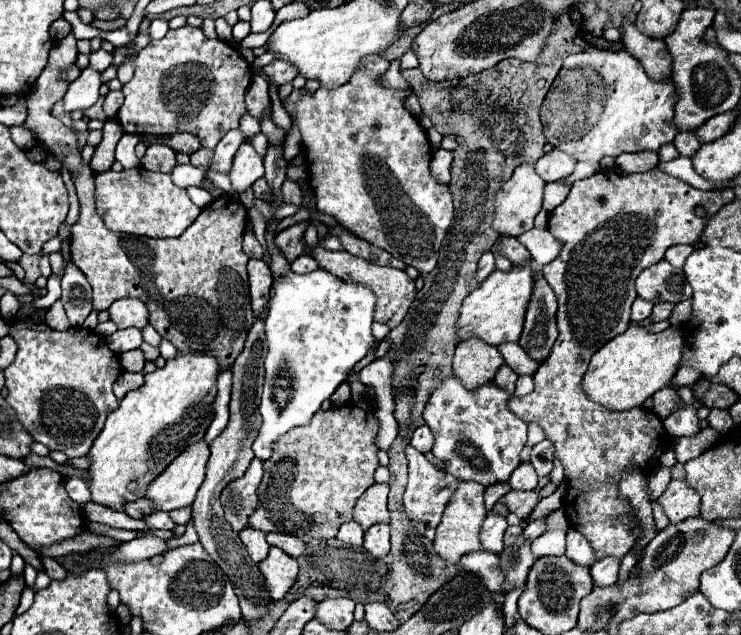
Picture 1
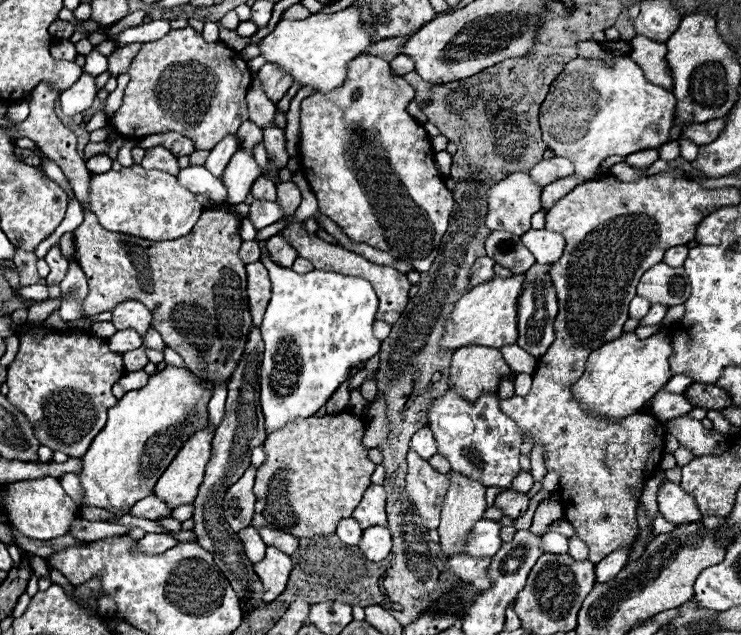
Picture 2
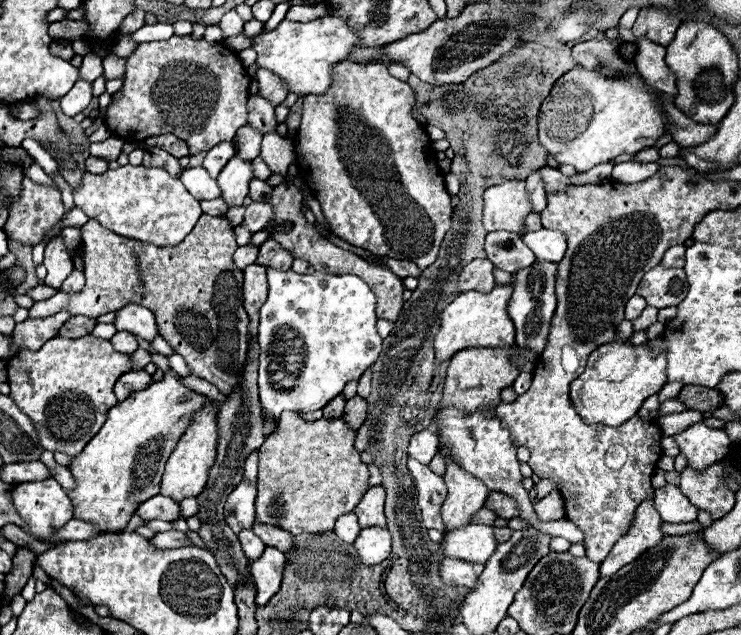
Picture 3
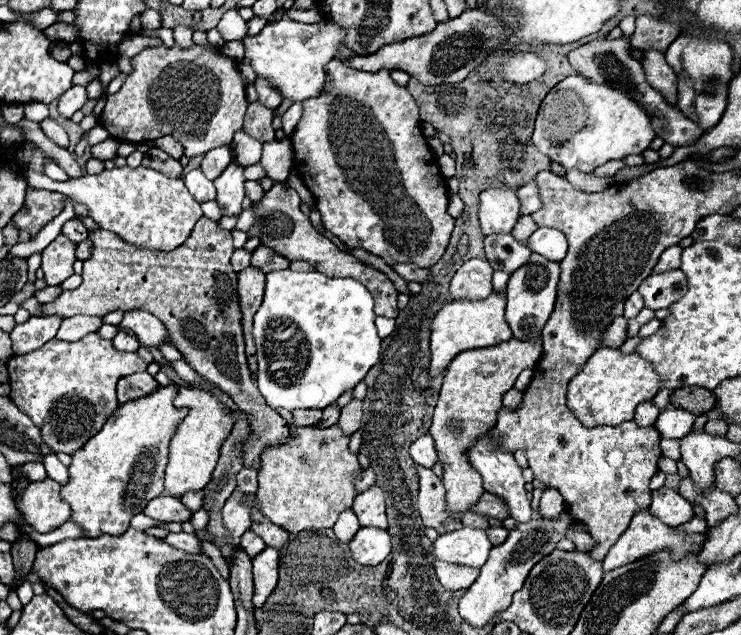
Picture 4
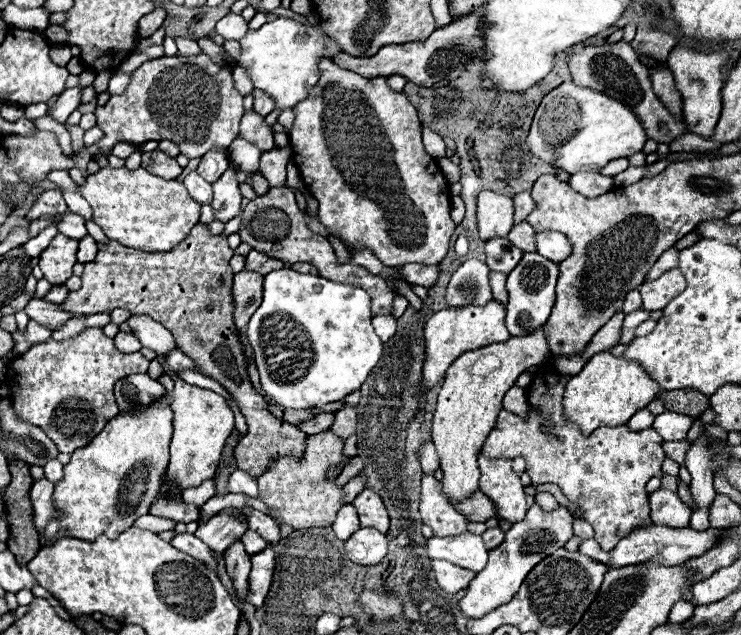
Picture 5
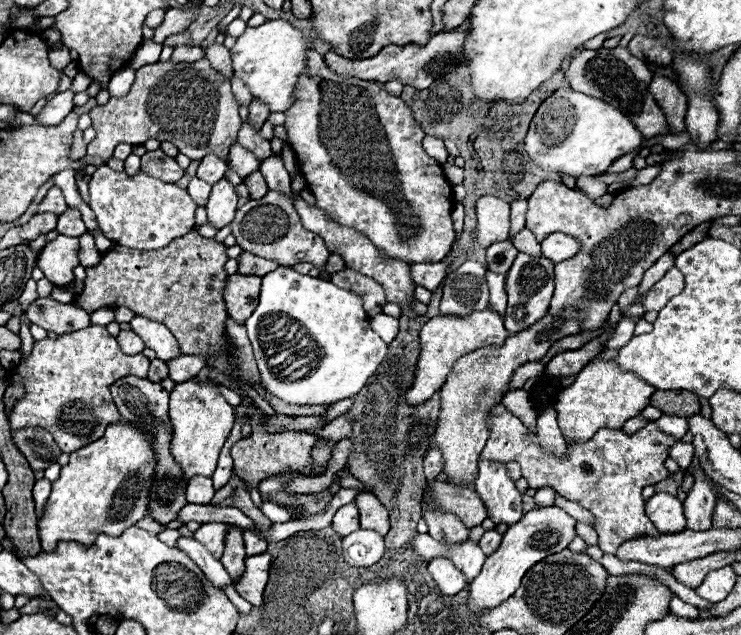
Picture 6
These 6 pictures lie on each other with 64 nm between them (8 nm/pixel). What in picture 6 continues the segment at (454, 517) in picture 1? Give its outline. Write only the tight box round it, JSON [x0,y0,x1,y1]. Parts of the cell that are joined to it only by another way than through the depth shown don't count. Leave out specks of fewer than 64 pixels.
[434,306,580,486]

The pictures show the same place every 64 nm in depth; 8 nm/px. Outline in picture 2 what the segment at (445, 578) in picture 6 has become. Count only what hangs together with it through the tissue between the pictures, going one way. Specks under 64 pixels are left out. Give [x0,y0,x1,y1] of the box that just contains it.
[448,556,490,590]

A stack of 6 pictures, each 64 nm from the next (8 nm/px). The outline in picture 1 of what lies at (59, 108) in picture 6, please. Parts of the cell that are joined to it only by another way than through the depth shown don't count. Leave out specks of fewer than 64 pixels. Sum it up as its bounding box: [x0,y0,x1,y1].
[64,68,100,114]

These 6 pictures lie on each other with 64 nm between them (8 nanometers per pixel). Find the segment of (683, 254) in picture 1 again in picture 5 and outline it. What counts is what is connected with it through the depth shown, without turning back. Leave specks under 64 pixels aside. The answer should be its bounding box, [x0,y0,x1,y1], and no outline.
[646,248,678,282]

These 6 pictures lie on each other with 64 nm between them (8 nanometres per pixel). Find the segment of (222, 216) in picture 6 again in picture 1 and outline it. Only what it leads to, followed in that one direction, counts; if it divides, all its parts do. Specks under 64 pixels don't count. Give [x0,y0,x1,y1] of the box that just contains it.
[228,142,264,200]

